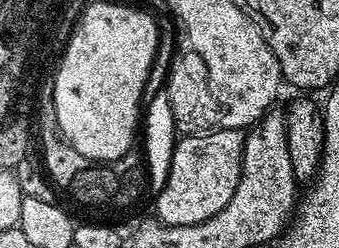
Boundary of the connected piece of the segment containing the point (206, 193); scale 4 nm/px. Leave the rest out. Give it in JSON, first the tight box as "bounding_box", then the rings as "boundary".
{"bounding_box":[153,130,245,226],"boundary":[[[209,130],[207,134],[179,137],[164,188],[153,199],[157,221],[163,226],[191,226],[216,216],[232,200],[236,184],[240,184],[245,140],[241,130]]]}

